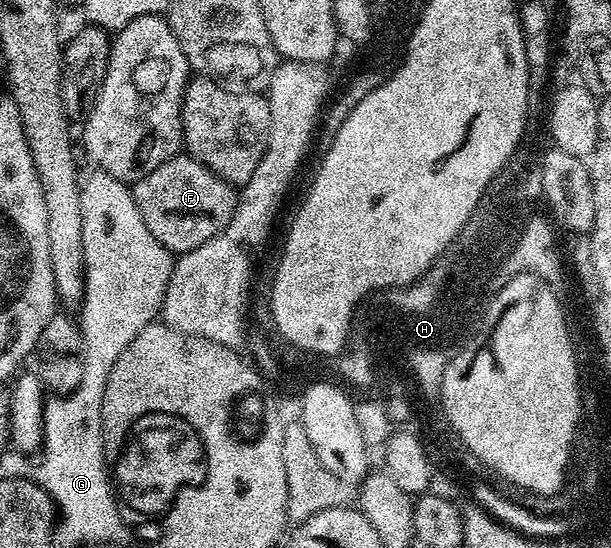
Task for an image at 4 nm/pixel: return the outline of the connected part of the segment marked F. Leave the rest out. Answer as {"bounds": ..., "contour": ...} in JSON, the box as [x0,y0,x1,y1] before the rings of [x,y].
{"bounds":[133,154,237,254],"contour":[[[190,154],[166,160],[157,170],[134,181],[133,191],[149,234],[172,254],[192,252],[212,240],[231,221],[237,203],[236,189]]]}

